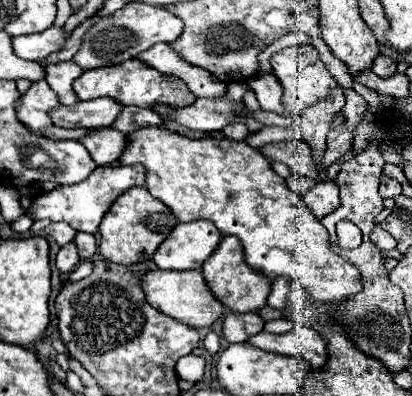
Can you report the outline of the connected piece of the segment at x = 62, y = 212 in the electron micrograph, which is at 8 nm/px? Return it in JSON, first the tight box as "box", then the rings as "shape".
{"box":[30,164,146,234],"shape":[[[134,164],[134,166],[100,166],[86,180],[82,180],[78,184],[72,184],[72,186],[56,186],[50,192],[38,194],[32,200],[30,218],[32,220],[48,218],[52,222],[64,220],[74,230],[96,234],[98,232],[98,224],[104,218],[104,214],[108,212],[108,208],[112,206],[112,202],[122,192],[126,192],[126,190],[130,190],[134,186],[144,186],[144,180],[146,180],[146,168],[142,164]]]}

